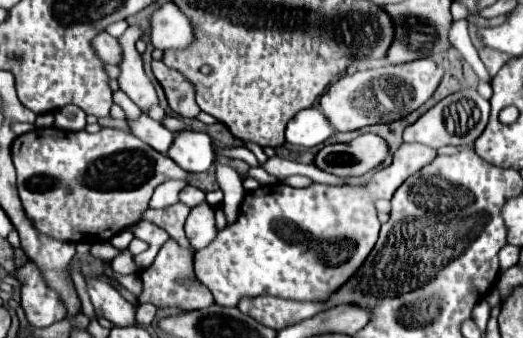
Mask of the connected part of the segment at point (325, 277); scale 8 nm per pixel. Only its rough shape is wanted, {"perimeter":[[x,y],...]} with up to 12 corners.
{"perimeter":[[402,144],[368,186],[248,192],[196,252],[216,304],[322,300],[378,240],[375,201],[436,158]]}

